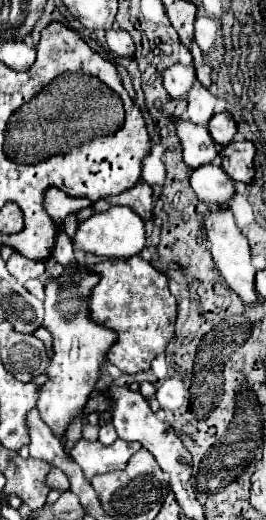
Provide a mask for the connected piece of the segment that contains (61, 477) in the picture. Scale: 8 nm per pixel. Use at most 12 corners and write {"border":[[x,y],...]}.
{"border":[[52,468],[46,480],[54,490],[66,492],[68,478],[62,470]]}

